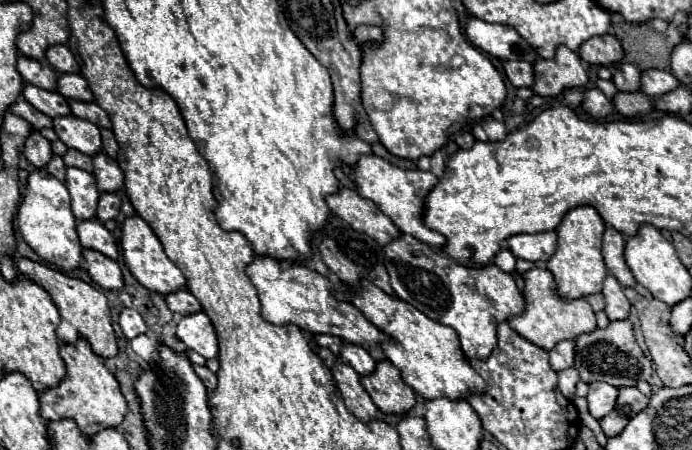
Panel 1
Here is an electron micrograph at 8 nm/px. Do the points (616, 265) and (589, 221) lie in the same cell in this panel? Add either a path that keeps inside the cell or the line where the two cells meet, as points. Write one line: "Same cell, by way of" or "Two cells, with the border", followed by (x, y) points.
Two cells, with the border (606, 225), (602, 241), (602, 255), (604, 256), (604, 261), (606, 267), (608, 268), (609, 274)

